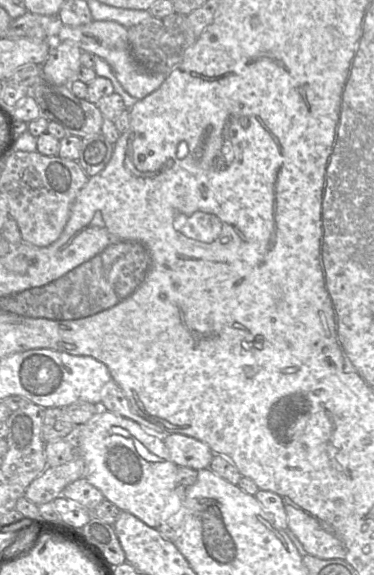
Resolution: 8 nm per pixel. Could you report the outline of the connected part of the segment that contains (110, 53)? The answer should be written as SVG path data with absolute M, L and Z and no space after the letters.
M92 20L90 23L80 26L62 25L56 41L72 41L82 51L90 52L105 60L123 89L137 100L145 98L158 89L167 77L164 74L147 74L140 69L131 54L127 28L116 21Z

